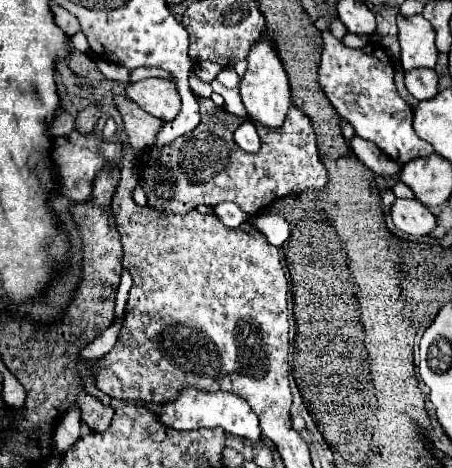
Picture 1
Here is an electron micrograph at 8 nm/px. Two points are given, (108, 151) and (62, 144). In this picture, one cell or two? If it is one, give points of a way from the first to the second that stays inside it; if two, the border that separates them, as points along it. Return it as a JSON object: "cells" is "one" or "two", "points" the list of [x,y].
{"cells":"one","points":[[87,153]]}

